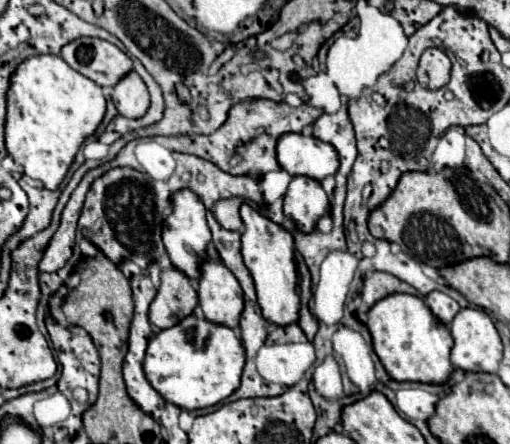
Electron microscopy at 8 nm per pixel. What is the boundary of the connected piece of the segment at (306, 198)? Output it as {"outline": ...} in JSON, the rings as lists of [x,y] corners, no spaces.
{"outline":[[[294,176],[284,196],[284,214],[298,230],[310,232],[328,208],[328,196],[322,184],[308,176]]]}

